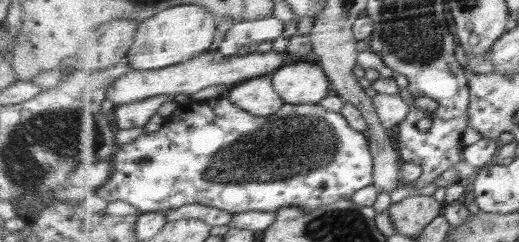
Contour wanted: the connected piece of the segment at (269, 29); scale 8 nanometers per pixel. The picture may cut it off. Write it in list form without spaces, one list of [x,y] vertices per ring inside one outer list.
[[[270,16],[268,19],[260,18],[252,25],[248,20],[244,20],[244,23],[238,22],[236,27],[222,37],[223,42],[218,51],[227,56],[236,56],[242,47],[258,46],[264,41],[274,42],[284,35],[284,31],[286,31],[286,22],[276,16]]]

